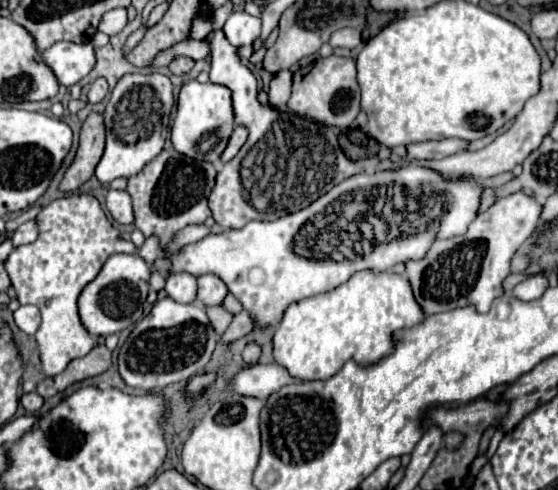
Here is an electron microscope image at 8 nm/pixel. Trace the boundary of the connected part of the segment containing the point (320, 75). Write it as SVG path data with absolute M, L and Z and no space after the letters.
M328 56L294 72L292 96L286 106L290 112L298 116L314 118L326 126L348 128L354 122L356 114L360 112L360 88L356 82L354 60L340 58L340 56Z

